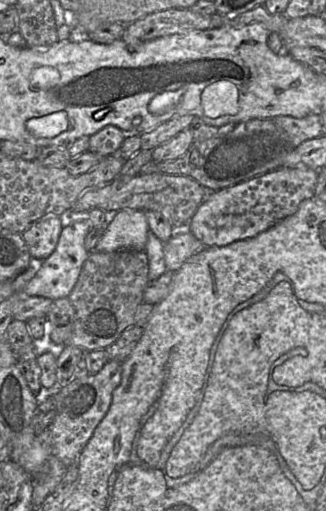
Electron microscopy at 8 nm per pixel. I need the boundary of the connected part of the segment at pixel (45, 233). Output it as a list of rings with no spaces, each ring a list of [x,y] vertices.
[[[46,216],[33,222],[22,233],[34,261],[41,262],[52,254],[62,229],[62,219],[59,216]]]

